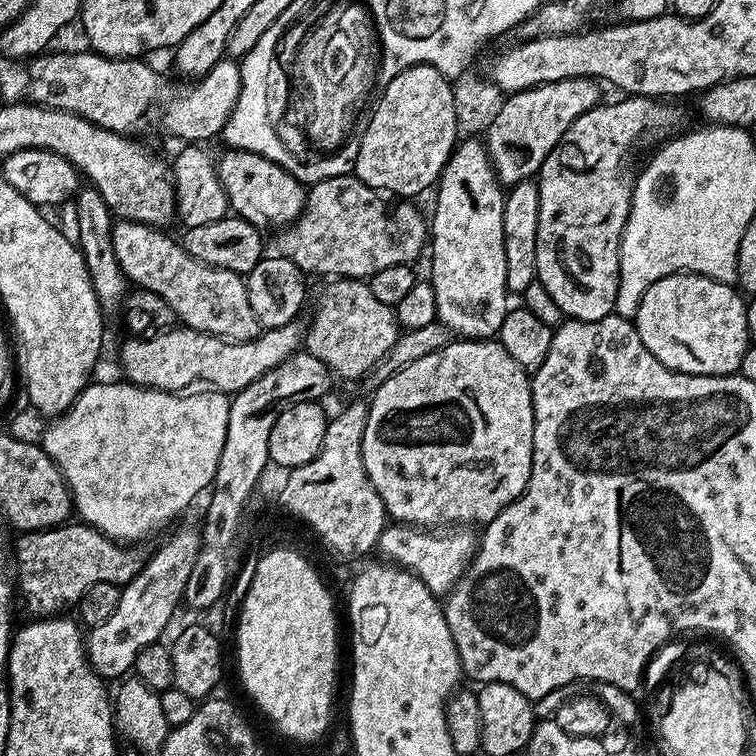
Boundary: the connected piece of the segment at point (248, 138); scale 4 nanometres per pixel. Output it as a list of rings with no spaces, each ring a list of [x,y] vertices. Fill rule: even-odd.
[[[242,84],[240,88],[248,88],[248,116],[244,116],[244,112],[240,112],[240,116],[231,112],[220,135],[221,139],[225,140],[227,147],[244,149],[247,152],[260,152],[264,158],[269,158],[276,165],[282,165],[288,173],[294,174],[305,186],[317,184],[318,181],[324,181],[326,178],[349,175],[355,171],[361,136],[369,125],[369,113],[362,112],[356,117],[351,136],[341,148],[330,154],[332,168],[328,168],[328,172],[324,172],[324,164],[328,164],[324,156],[314,158],[312,162],[299,162],[294,155],[286,152],[286,146],[280,140],[277,130],[270,124],[270,102],[268,100],[270,84]]]

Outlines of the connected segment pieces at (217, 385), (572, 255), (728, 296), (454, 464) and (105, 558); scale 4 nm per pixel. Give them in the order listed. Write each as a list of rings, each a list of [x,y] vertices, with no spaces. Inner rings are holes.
[[[293,322],[269,328],[254,340],[223,340],[183,326],[170,327],[149,340],[128,338],[120,348],[123,379],[145,390],[177,394],[191,389],[195,380],[205,380],[205,385],[217,392],[235,394],[296,353],[302,344],[302,328],[298,325]]]
[[[628,96],[620,98],[617,104],[607,104],[601,102],[595,108],[590,109],[586,114],[582,114],[566,130],[566,134],[550,150],[546,162],[542,162],[538,173],[538,183],[540,186],[540,209],[538,210],[538,270],[536,279],[539,287],[544,287],[544,292],[556,303],[556,308],[560,312],[565,312],[565,317],[582,322],[598,322],[602,318],[613,315],[616,311],[616,299],[618,298],[618,282],[620,281],[620,239],[624,233],[624,227],[628,221],[628,211],[632,205],[632,185],[634,183],[634,168],[632,172],[632,151],[643,142],[644,136],[660,136],[663,132],[668,132],[676,124],[676,112],[671,108],[671,103],[660,98],[649,98],[647,96]]]
[[[675,272],[654,282],[642,294],[634,323],[646,350],[674,372],[730,376],[739,373],[742,354],[750,347],[745,297],[733,285],[694,272]]]
[[[456,338],[456,339],[453,339],[453,341],[452,341],[452,343],[450,343],[450,344],[448,344],[448,345],[446,345],[446,346],[445,346],[445,347],[444,347],[444,348],[443,348],[443,349],[442,349],[442,350],[434,350],[434,354],[426,354],[426,358],[418,358],[418,362],[410,362],[410,366],[406,366],[406,367],[405,367],[405,368],[403,368],[403,369],[402,369],[402,370],[398,370],[398,374],[394,374],[394,375],[393,375],[393,376],[391,376],[391,377],[390,377],[390,378],[386,378],[386,382],[382,382],[382,383],[381,383],[381,384],[378,384],[378,385],[375,385],[375,388],[374,388],[374,391],[373,391],[373,392],[376,392],[376,393],[374,393],[374,394],[373,394],[373,396],[372,396],[372,400],[371,400],[371,399],[370,399],[370,403],[369,403],[369,404],[368,404],[368,417],[367,417],[367,418],[366,418],[366,430],[365,430],[365,431],[364,431],[364,434],[363,434],[363,436],[362,436],[362,462],[363,462],[363,463],[364,463],[364,465],[365,465],[365,466],[366,466],[366,474],[367,474],[367,475],[368,475],[368,477],[369,477],[369,478],[370,478],[370,482],[371,482],[371,483],[372,483],[372,485],[373,485],[373,486],[374,486],[374,490],[378,490],[378,498],[382,498],[382,502],[383,502],[383,503],[384,503],[384,511],[385,511],[385,513],[387,513],[387,515],[388,515],[388,516],[389,516],[389,517],[391,517],[391,519],[392,519],[392,520],[393,520],[393,521],[395,521],[395,523],[398,523],[398,524],[407,524],[407,525],[409,525],[409,526],[419,526],[419,527],[420,527],[420,528],[421,528],[421,529],[424,529],[424,530],[432,530],[432,529],[435,529],[435,528],[436,528],[436,527],[437,527],[437,526],[472,526],[472,523],[476,523],[476,524],[477,524],[477,526],[483,526],[483,525],[485,525],[485,524],[488,524],[488,523],[490,523],[490,521],[491,521],[491,520],[493,520],[493,518],[495,518],[495,516],[496,516],[496,515],[497,515],[497,514],[498,514],[498,513],[500,513],[500,512],[501,512],[501,511],[502,511],[502,510],[503,510],[503,509],[504,509],[504,508],[505,508],[505,507],[506,507],[506,506],[510,506],[510,505],[511,505],[511,504],[512,504],[512,503],[513,503],[513,502],[514,502],[514,501],[516,501],[516,499],[518,499],[518,498],[519,498],[519,497],[520,497],[520,495],[521,495],[521,494],[523,494],[523,493],[524,493],[524,491],[525,491],[525,490],[526,490],[526,486],[527,486],[527,485],[528,485],[528,483],[529,483],[529,482],[530,482],[530,470],[531,470],[531,469],[532,469],[532,443],[533,443],[533,442],[534,442],[534,402],[533,402],[533,401],[532,401],[532,381],[531,381],[531,379],[530,379],[530,376],[529,376],[529,373],[527,373],[527,372],[524,372],[524,371],[523,371],[523,370],[522,370],[522,366],[518,366],[518,362],[514,362],[514,358],[510,358],[510,354],[506,354],[506,350],[505,350],[505,349],[504,349],[504,347],[503,347],[503,346],[501,346],[501,345],[500,345],[500,344],[499,344],[499,342],[497,342],[497,341],[496,341],[496,340],[495,340],[495,339],[492,339],[492,338],[489,338],[489,339],[486,339],[486,340],[469,340],[469,339],[467,339],[467,338]]]
[[[65,522],[55,528],[46,528],[38,532],[20,532],[14,540],[14,584],[24,595],[31,615],[47,618],[63,613],[64,608],[79,605],[81,597],[91,587],[99,583],[112,583],[119,586],[129,584],[143,570],[146,552],[140,546],[121,546],[109,536],[103,536],[97,528],[83,522]]]

